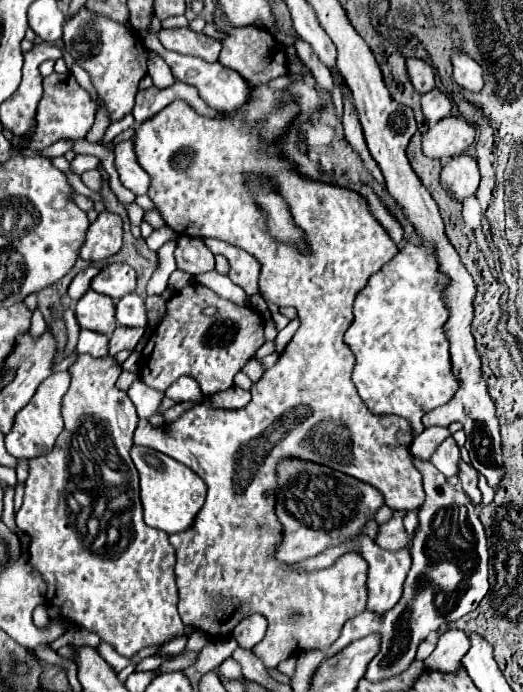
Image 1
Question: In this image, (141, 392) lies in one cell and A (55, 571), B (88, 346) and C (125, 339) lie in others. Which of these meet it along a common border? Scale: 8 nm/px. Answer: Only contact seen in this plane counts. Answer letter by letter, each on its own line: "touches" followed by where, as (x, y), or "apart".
A: touches (133, 404)
B: apart
C: apart

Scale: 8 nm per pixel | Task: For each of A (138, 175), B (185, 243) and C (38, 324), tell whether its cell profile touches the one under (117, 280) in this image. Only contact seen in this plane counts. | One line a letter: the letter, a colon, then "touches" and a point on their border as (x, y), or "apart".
A: apart
B: apart
C: apart

